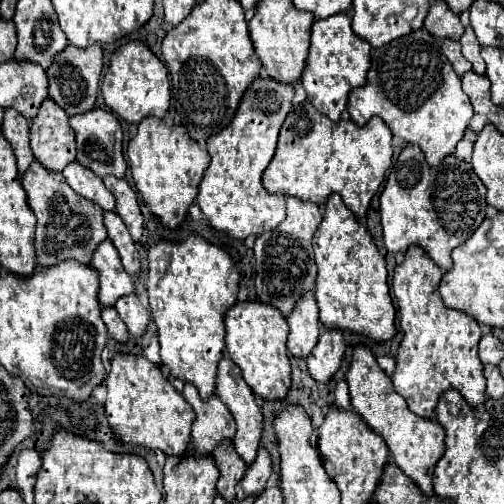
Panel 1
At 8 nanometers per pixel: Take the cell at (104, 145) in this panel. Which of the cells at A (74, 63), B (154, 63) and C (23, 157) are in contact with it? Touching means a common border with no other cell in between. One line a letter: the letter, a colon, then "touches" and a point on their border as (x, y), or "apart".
A: touches (82, 112)
B: touches (115, 114)
C: apart

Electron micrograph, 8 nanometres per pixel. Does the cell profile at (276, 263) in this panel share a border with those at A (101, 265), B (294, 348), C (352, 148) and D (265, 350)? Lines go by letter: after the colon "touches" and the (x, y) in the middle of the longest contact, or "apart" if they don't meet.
A: apart
B: touches (297, 299)
C: touches (304, 199)
D: touches (272, 305)

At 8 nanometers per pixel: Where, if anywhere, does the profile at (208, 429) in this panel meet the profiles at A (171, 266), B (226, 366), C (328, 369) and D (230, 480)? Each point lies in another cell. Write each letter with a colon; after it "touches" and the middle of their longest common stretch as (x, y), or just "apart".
A: touches (198, 390)
B: touches (229, 412)
C: apart
D: touches (220, 442)

